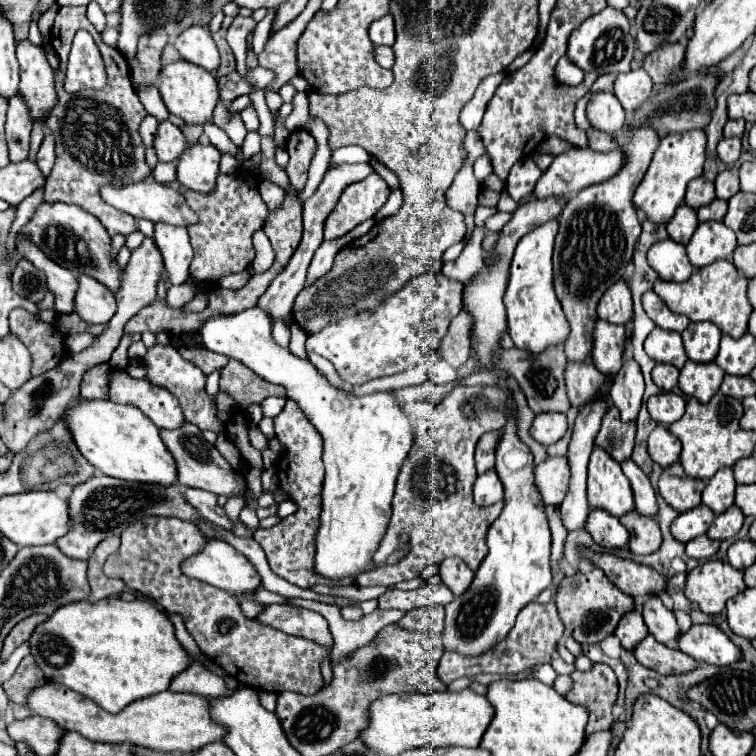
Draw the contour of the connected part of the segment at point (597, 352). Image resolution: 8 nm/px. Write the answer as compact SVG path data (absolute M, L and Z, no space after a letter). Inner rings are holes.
M604 321L596 323L592 361L602 375L606 377L618 375L622 367L626 343L628 343L628 337L622 325L604 325Z

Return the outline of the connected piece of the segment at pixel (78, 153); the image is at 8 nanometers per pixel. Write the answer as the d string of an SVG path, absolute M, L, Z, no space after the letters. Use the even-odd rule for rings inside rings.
M62 7L58 11L54 27L52 27L52 47L60 57L59 71L55 75L55 85L58 86L58 105L48 117L46 127L56 137L56 163L44 187L44 201L48 203L62 201L62 203L78 205L84 211L92 213L106 227L110 237L114 237L116 233L122 233L124 237L128 237L130 233L138 231L138 221L106 205L100 197L100 187L102 185L124 187L124 185L132 185L150 177L152 169L146 165L146 159L144 159L146 147L138 133L138 127L148 113L142 107L132 87L126 59L122 57L118 49L112 49L102 41L101 35L96 33L94 25L86 17L86 7ZM78 29L86 29L94 37L94 43L98 45L104 57L108 81L104 89L100 91L88 89L88 91L70 95L62 86L70 45ZM112 55L118 55L118 65L114 63Z

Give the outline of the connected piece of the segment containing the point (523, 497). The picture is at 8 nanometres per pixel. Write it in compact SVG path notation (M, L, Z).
M508 401L510 415L506 427L502 429L502 441L496 451L496 471L504 483L504 511L502 515L490 525L486 543L488 543L488 555L480 569L476 571L476 577L468 591L460 597L456 597L456 619L446 619L444 621L444 631L442 631L442 645L446 651L456 651L464 657L476 657L486 651L490 651L494 645L498 645L512 629L516 615L520 609L524 609L528 603L532 603L546 587L552 583L550 575L550 527L546 519L546 511L542 509L540 493L536 493L534 485L534 457L530 449L518 439L516 435L516 419L514 419L514 409L512 403Z

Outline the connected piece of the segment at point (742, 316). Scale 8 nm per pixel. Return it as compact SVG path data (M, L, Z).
M720 259L712 265L694 269L692 277L684 283L658 279L652 289L668 305L672 313L686 315L690 321L712 321L716 327L722 329L722 333L730 337L742 337L746 333L746 325L752 313L752 305L746 297L746 285L748 279L742 277L730 261Z

